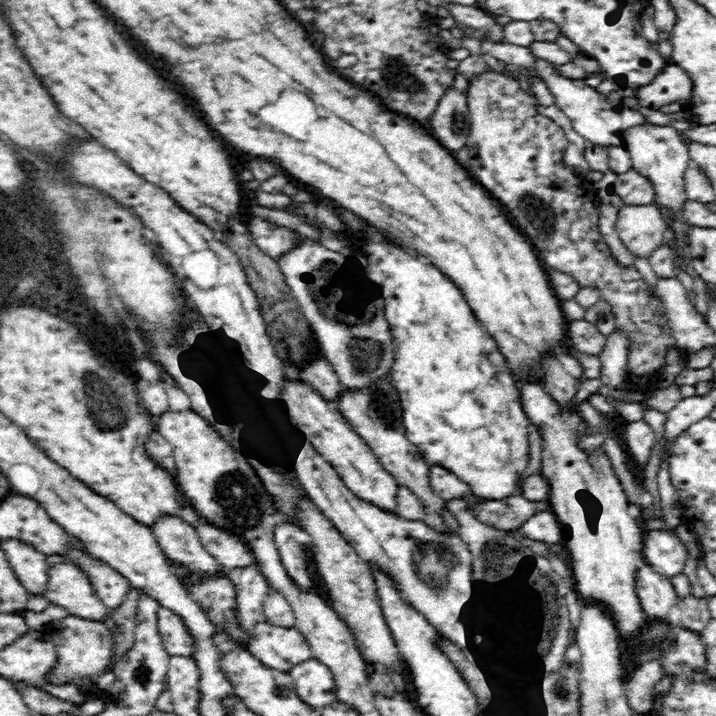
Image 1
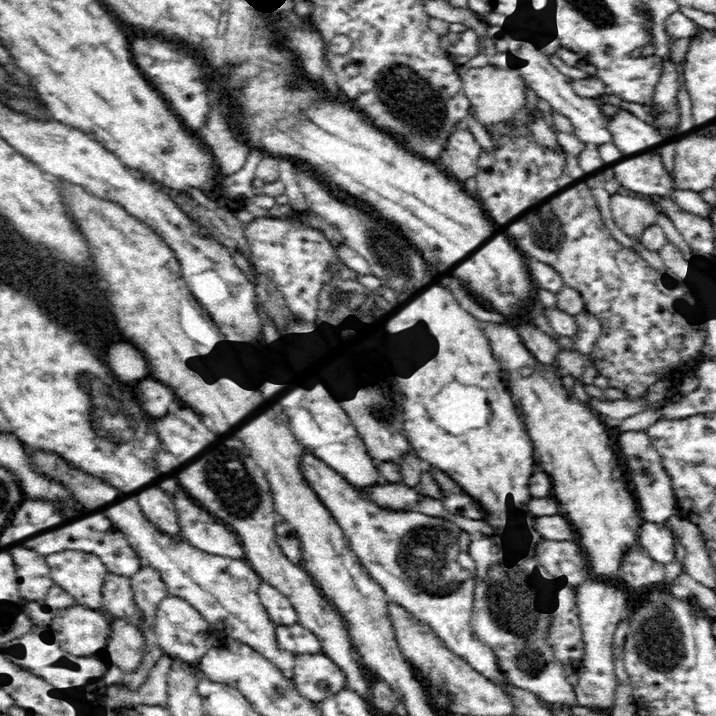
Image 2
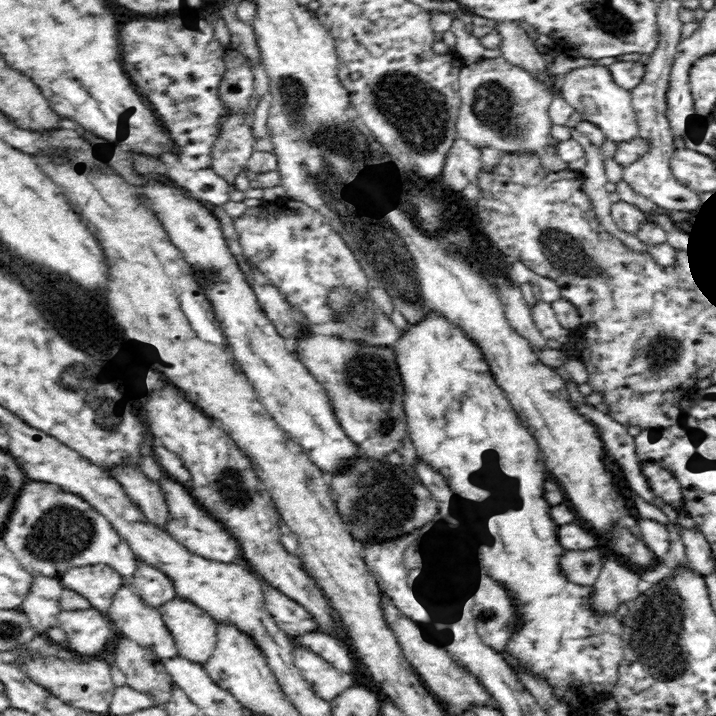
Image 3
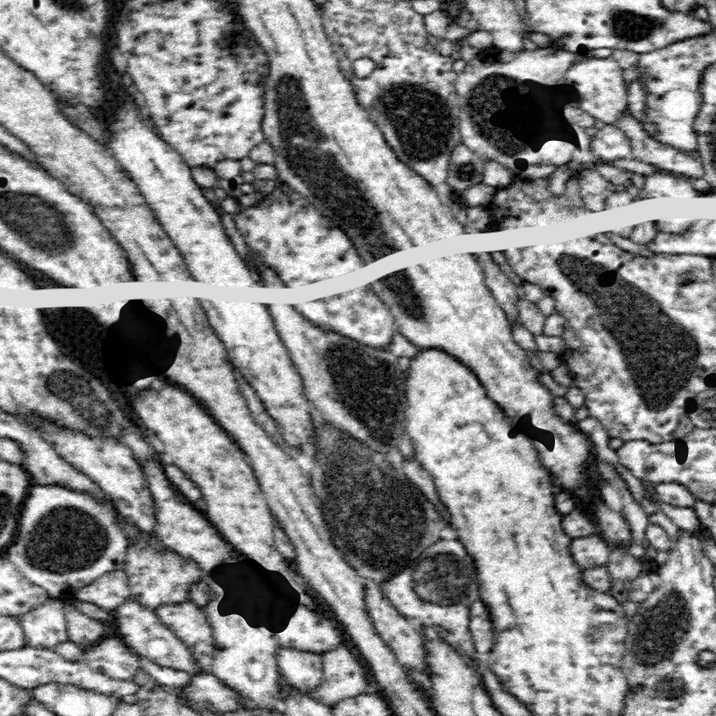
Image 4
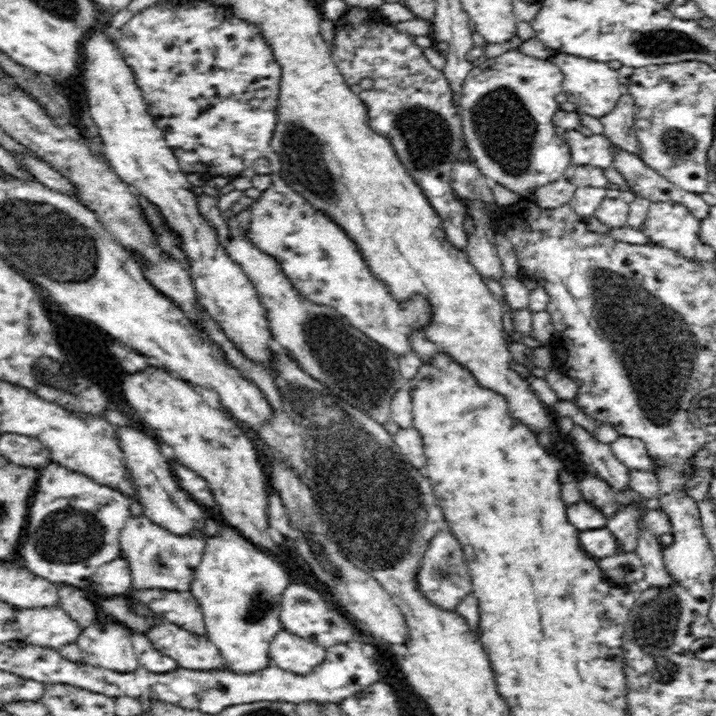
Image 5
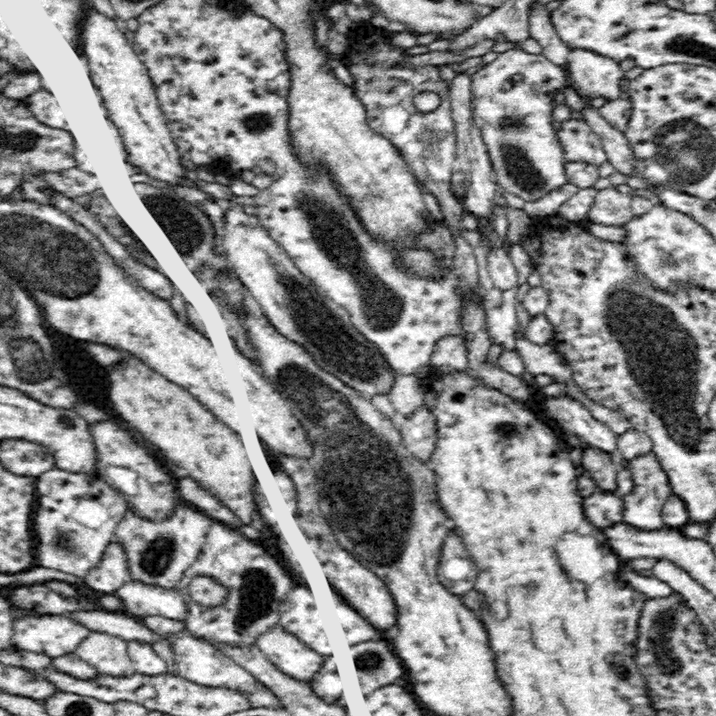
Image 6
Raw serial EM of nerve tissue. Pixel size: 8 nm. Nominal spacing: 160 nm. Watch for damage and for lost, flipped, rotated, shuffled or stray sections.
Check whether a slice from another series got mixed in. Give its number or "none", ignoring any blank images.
none

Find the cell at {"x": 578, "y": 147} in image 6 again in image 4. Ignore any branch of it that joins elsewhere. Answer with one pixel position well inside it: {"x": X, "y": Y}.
{"x": 610, "y": 144}

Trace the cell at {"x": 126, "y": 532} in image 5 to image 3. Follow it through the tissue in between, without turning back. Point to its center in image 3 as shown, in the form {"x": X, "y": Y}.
{"x": 155, "y": 588}

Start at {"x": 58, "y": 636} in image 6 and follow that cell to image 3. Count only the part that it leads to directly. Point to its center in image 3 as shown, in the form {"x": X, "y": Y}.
{"x": 41, "y": 604}

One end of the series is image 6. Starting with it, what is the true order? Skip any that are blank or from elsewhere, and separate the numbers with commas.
6, 5, 4, 3, 2, 1

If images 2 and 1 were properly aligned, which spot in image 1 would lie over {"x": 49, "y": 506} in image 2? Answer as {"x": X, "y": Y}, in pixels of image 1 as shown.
{"x": 43, "y": 496}

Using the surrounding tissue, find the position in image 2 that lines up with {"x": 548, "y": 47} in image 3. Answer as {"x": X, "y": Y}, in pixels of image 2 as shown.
{"x": 552, "y": 55}

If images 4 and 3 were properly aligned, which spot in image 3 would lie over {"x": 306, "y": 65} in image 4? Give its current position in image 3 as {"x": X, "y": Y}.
{"x": 307, "y": 76}

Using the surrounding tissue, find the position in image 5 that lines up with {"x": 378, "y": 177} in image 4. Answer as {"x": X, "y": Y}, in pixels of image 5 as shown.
{"x": 379, "y": 184}

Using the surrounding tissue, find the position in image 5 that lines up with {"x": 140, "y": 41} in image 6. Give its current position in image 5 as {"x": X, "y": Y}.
{"x": 127, "y": 47}

